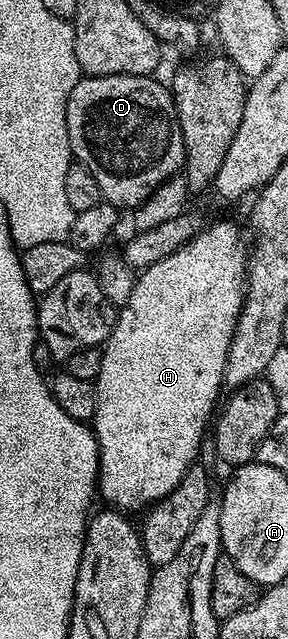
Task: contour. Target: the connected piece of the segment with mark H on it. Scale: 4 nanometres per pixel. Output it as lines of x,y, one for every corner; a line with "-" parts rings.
215,223
212,227
211,224
204,226
201,234
194,235
185,245
181,245
181,249
177,249
177,253
169,253
169,257
165,257
165,261
157,261
138,272
133,291
129,295
129,299
118,308
115,327
101,348
103,352
101,373
93,380
97,393
97,409
93,420
93,430
95,439
99,443
97,491
101,499
103,495
104,501
107,502
104,504
114,505
124,513
139,510
142,512
158,503
159,500
164,499
169,493
173,493
173,489
177,489
181,477
185,477
187,470
196,466
198,459
195,458
200,458
201,448
205,442
203,434
206,431
208,434
209,424
212,422
217,411
217,404
220,402
219,390
224,390
225,387
223,374
227,368
227,358
229,357
231,342
235,336
235,326
243,308
243,296
247,285
248,258
249,247
248,244
247,247
243,244
243,235
239,232
238,225
235,223

